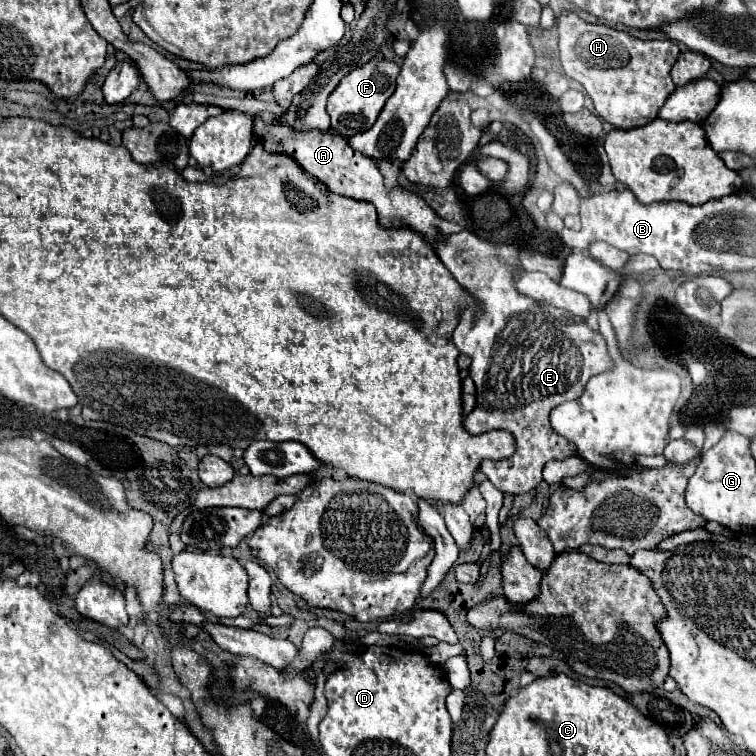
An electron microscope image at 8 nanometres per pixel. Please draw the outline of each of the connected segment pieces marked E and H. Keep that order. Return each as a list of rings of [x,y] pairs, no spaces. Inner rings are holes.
[[[467,230],[449,236],[437,234],[433,248],[439,260],[455,276],[455,280],[485,308],[485,312],[479,318],[475,318],[471,310],[465,310],[453,332],[453,342],[459,348],[459,352],[471,358],[469,376],[473,378],[477,388],[477,404],[473,412],[463,418],[463,428],[469,430],[469,434],[473,436],[481,436],[491,430],[507,430],[513,434],[517,442],[513,456],[496,462],[483,460],[479,464],[479,470],[493,482],[497,490],[505,494],[525,494],[537,488],[537,484],[543,480],[541,470],[549,460],[565,460],[569,456],[575,456],[573,444],[569,444],[551,430],[549,412],[567,400],[579,398],[591,376],[611,368],[607,344],[603,336],[599,332],[589,330],[587,324],[577,322],[565,326],[557,322],[549,312],[545,312],[541,304],[537,304],[533,298],[517,294],[513,286],[513,270],[521,268],[517,260],[517,248],[489,244],[485,240],[479,240]]]
[[[565,10],[557,18],[557,36],[559,36],[559,52],[561,52],[561,64],[565,74],[577,80],[585,88],[585,92],[591,96],[595,104],[595,112],[605,122],[611,122],[615,128],[629,130],[653,122],[659,114],[659,108],[675,90],[675,84],[669,78],[669,70],[679,56],[679,46],[671,40],[641,40],[629,32],[611,26],[585,22],[573,10]]]

